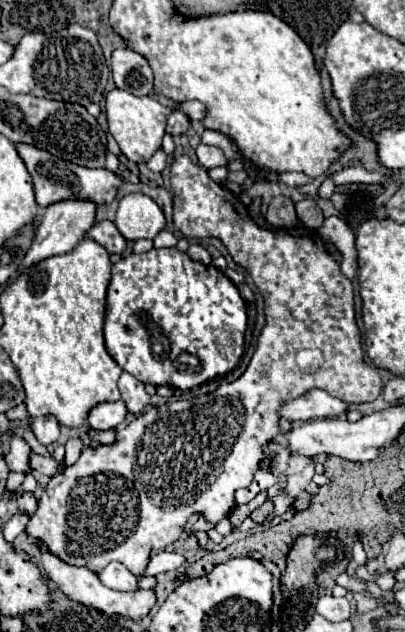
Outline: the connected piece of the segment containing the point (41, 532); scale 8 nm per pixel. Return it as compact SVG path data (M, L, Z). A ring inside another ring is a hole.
M176 155L172 165L170 165L170 181L172 181L172 205L174 205L174 213L172 213L172 221L174 221L174 227L176 231L180 231L184 237L188 239L202 239L202 237L216 237L220 239L228 253L232 255L234 263L238 263L240 267L244 267L258 291L262 293L264 297L264 315L266 315L266 325L264 329L260 331L260 337L258 337L258 343L256 343L256 351L246 367L246 371L232 383L222 383L216 391L208 393L208 395L198 395L194 399L184 399L184 401L174 401L174 403L162 403L162 405L156 405L156 407L150 407L148 411L142 411L138 413L138 417L128 425L124 427L120 433L118 433L118 441L114 441L112 445L98 445L98 447L86 447L80 455L80 459L72 465L72 467L66 467L60 475L54 475L50 479L50 483L46 485L42 497L40 497L40 505L36 509L36 513L30 517L28 525L26 525L26 531L32 535L34 543L36 545L46 545L56 557L62 557L62 561L70 563L70 565L78 565L78 567L88 567L90 571L98 573L98 569L104 569L110 561L118 561L122 563L130 573L134 575L144 575L144 569L150 561L150 551L160 551L160 549L166 549L168 545L172 545L174 541L180 539L182 531L184 531L184 525L188 521L188 517L192 513L200 513L202 517L206 517L206 521L210 521L212 525L218 525L232 509L234 509L234 493L236 489L240 487L248 487L254 479L254 473L256 469L260 467L260 461L264 457L264 447L278 435L278 421L280 421L280 407L284 403L288 403L290 399L296 399L300 397L302 393L310 391L310 389L324 389L328 391L330 395L346 401L346 403L364 403L364 401L374 401L380 393L382 393L382 381L380 381L380 375L376 369L372 369L370 365L364 367L364 353L362 353L362 345L360 345L360 331L358 331L358 325L356 325L356 317L354 317L354 291L352 291L352 283L342 275L338 263L326 253L326 247L318 235L318 231L312 231L312 229L262 229L258 227L250 215L240 215L240 211L246 211L244 209L244 203L232 193L228 191L226 187L214 183L206 169L192 163L188 155ZM310 355L322 355L322 361L310 361ZM298 359L304 361L304 369L298 365Z

